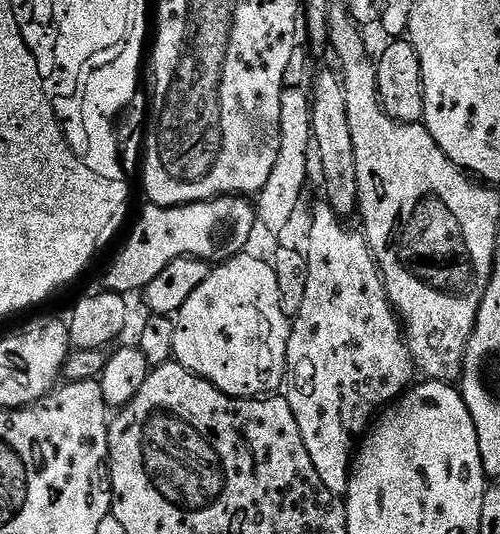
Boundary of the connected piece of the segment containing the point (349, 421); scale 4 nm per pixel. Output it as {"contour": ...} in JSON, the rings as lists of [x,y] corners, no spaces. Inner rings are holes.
{"contour":[[[318,201],[313,207],[313,220],[309,223],[309,240],[303,244],[305,260],[307,261],[307,294],[303,297],[303,305],[299,313],[292,316],[289,329],[289,344],[287,345],[287,398],[291,405],[291,413],[295,413],[295,421],[299,421],[299,433],[303,433],[303,445],[307,445],[307,453],[311,453],[311,465],[315,465],[315,473],[319,473],[319,481],[331,489],[331,493],[342,497],[349,493],[349,469],[353,462],[355,448],[359,440],[366,434],[367,428],[374,422],[375,416],[386,405],[398,398],[414,382],[415,368],[413,358],[405,344],[405,336],[400,319],[394,311],[385,292],[385,281],[381,277],[381,270],[377,267],[373,255],[369,251],[369,242],[360,230],[352,231],[348,222],[343,221],[342,216],[336,215],[331,205],[324,201]]]}

